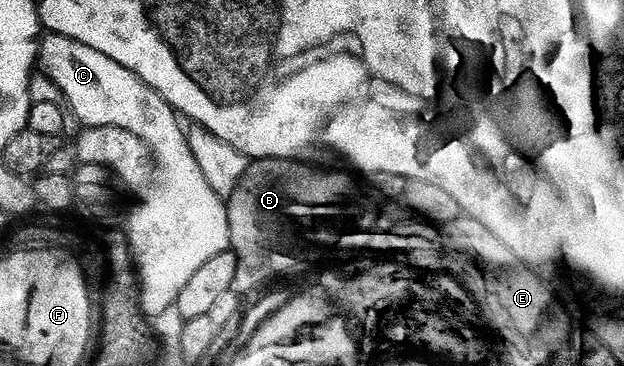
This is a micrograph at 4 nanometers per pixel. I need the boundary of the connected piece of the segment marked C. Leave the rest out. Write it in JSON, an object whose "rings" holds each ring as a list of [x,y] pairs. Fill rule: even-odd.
{"rings":[[[52,34],[45,40],[44,51],[40,54],[40,66],[48,73],[45,74],[47,81],[60,90],[71,117],[73,114],[80,121],[81,127],[117,126],[126,128],[126,132],[134,132],[134,136],[138,136],[138,140],[142,140],[146,144],[158,175],[143,191],[143,193],[145,192],[144,202],[138,203],[133,208],[132,215],[128,218],[128,226],[126,225],[126,233],[138,279],[141,311],[148,316],[165,311],[167,307],[175,303],[182,284],[186,284],[186,280],[190,280],[192,273],[204,261],[210,260],[210,256],[214,256],[214,252],[229,249],[228,208],[225,199],[216,194],[214,188],[210,188],[210,184],[206,184],[206,176],[202,172],[202,168],[198,168],[198,160],[194,160],[194,152],[190,152],[185,127],[183,125],[180,127],[181,119],[173,110],[172,105],[166,100],[162,100],[162,96],[158,92],[154,92],[154,88],[146,85],[133,70],[122,68],[122,64],[118,64],[114,60],[110,60],[110,56],[98,52],[98,48],[90,48],[86,44],[76,42],[61,34]]]}

